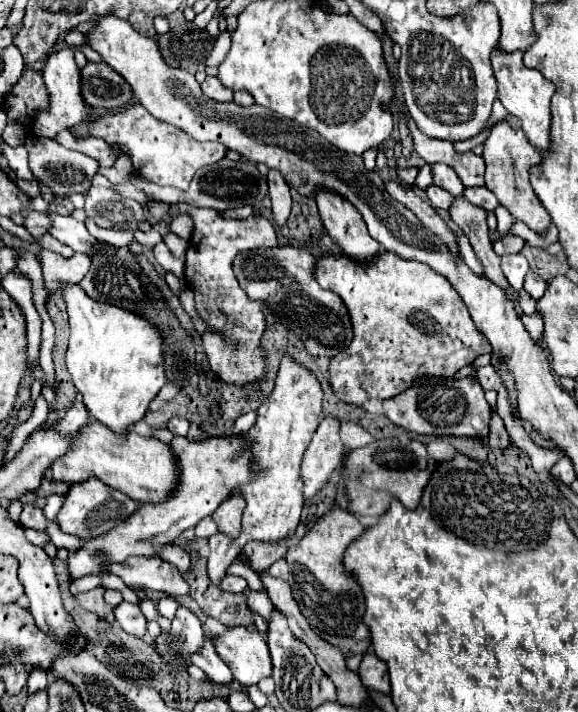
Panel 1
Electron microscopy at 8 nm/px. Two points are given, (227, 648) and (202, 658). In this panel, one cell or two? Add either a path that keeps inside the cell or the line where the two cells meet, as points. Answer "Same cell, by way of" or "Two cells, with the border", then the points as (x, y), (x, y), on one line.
Two cells, with the border (213, 640), (217, 655), (220, 655), (220, 658), (227, 664), (234, 680)

